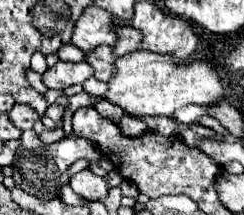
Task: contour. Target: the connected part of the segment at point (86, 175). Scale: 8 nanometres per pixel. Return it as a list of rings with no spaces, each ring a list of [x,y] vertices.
[[[90,169],[76,173],[70,179],[70,187],[84,199],[100,199],[108,193],[108,183],[102,177],[94,175]]]

